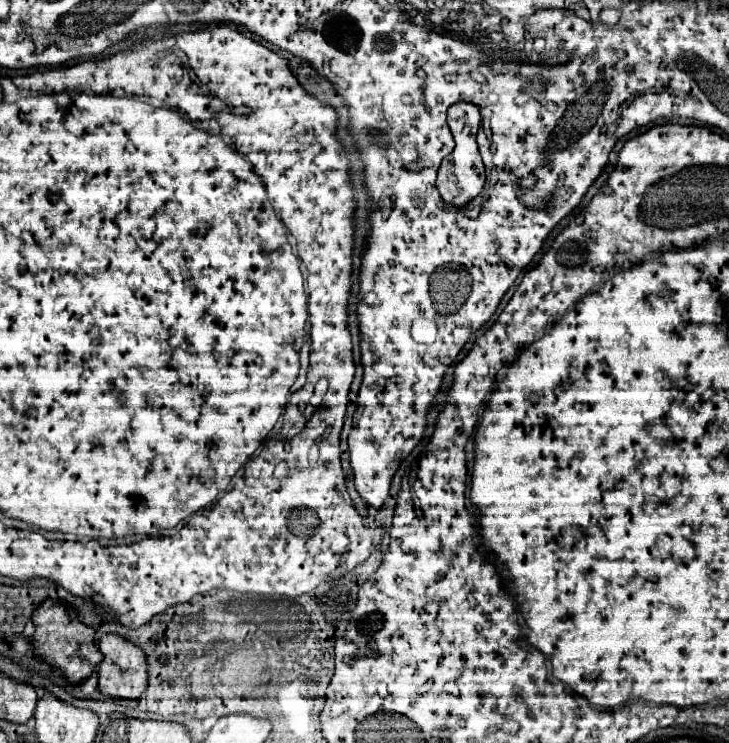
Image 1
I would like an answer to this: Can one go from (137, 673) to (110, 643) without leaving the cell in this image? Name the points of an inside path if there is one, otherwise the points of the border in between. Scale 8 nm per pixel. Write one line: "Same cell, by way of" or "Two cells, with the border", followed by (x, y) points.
Same cell, by way of (141, 673), (133, 659)

